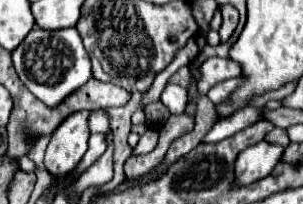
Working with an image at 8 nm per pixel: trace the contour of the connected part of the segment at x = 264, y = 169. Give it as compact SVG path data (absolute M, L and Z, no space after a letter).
M261 140L255 146L245 148L235 162L235 186L249 186L269 176L279 162L283 148Z

